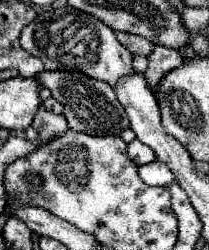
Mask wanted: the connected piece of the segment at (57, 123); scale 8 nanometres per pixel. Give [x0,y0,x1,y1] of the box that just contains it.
[32,104,68,144]

